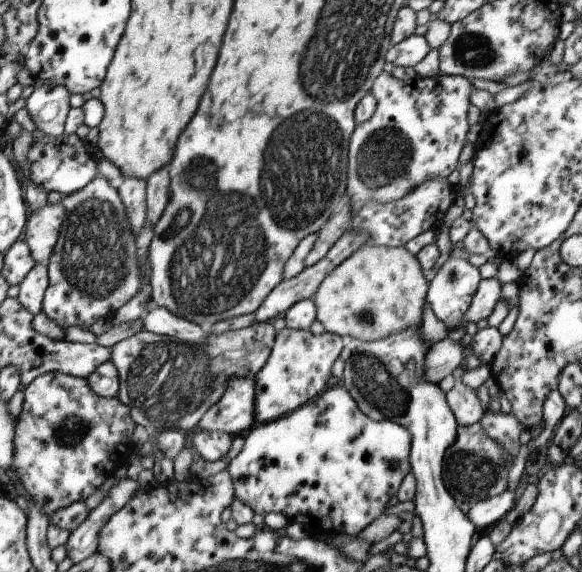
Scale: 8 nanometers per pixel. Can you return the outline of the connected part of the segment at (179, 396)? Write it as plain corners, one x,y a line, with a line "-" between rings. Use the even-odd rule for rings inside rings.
272,321
254,323
247,328
227,331
219,336
209,333
207,343
202,347
144,329
111,348
111,360
118,368
121,381
119,398
130,407
134,421
142,427
152,425
158,432
164,430
190,432
199,425
206,412
219,403
227,391
227,385
235,380
236,376
254,378
262,371
270,360
276,338
277,333

